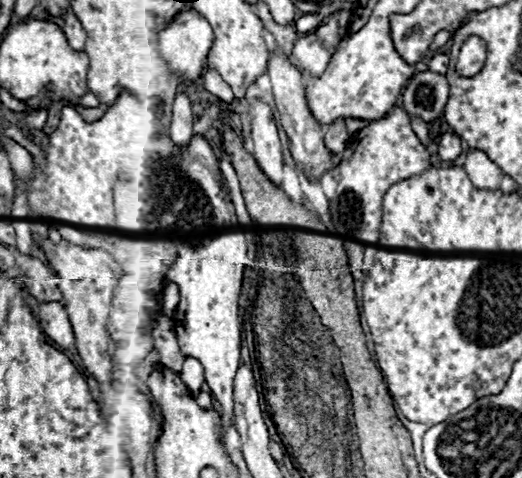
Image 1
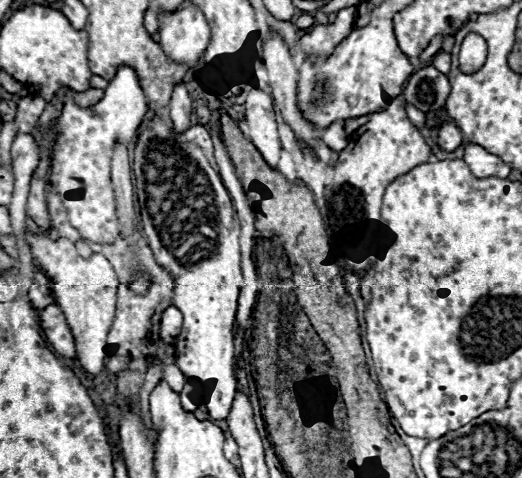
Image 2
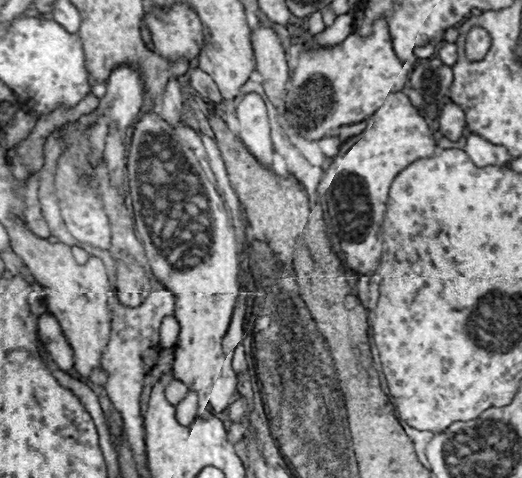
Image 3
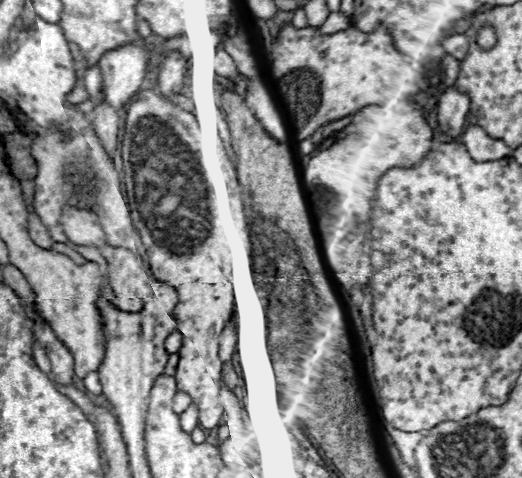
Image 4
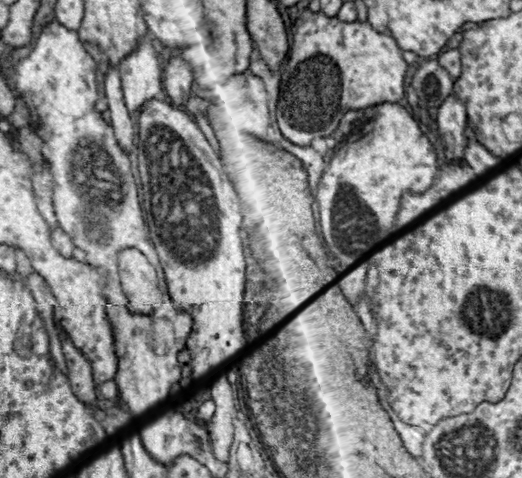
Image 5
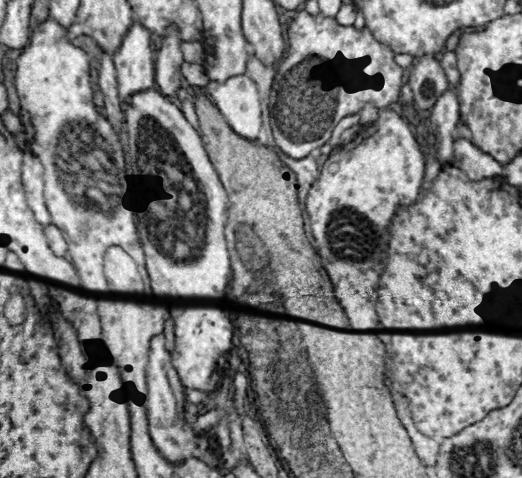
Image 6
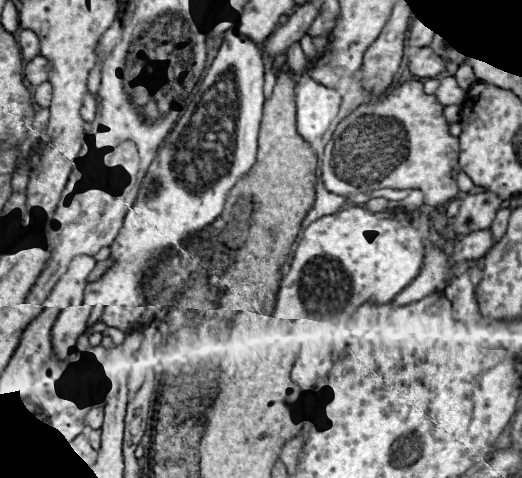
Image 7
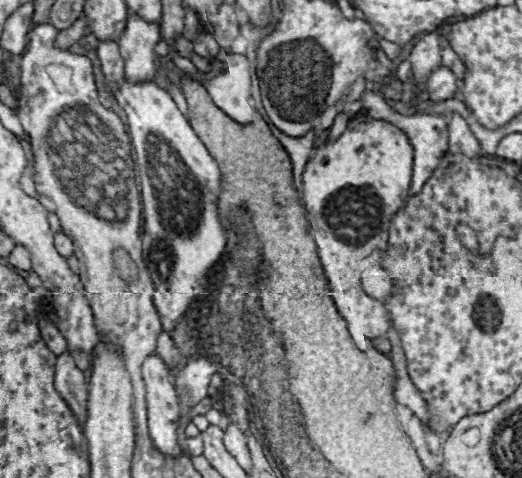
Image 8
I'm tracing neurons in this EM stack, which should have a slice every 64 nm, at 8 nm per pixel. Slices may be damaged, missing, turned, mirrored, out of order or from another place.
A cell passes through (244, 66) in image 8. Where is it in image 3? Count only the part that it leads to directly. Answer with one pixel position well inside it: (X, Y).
(256, 133)

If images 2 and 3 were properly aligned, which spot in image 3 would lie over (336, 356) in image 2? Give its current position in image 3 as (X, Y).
(340, 348)

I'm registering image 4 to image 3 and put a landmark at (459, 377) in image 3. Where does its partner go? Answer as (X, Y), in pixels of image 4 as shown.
(450, 374)

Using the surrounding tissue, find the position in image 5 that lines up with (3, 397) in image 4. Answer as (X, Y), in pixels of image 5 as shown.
(22, 404)

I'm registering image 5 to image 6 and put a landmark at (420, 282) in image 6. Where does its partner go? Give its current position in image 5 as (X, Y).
(412, 250)

